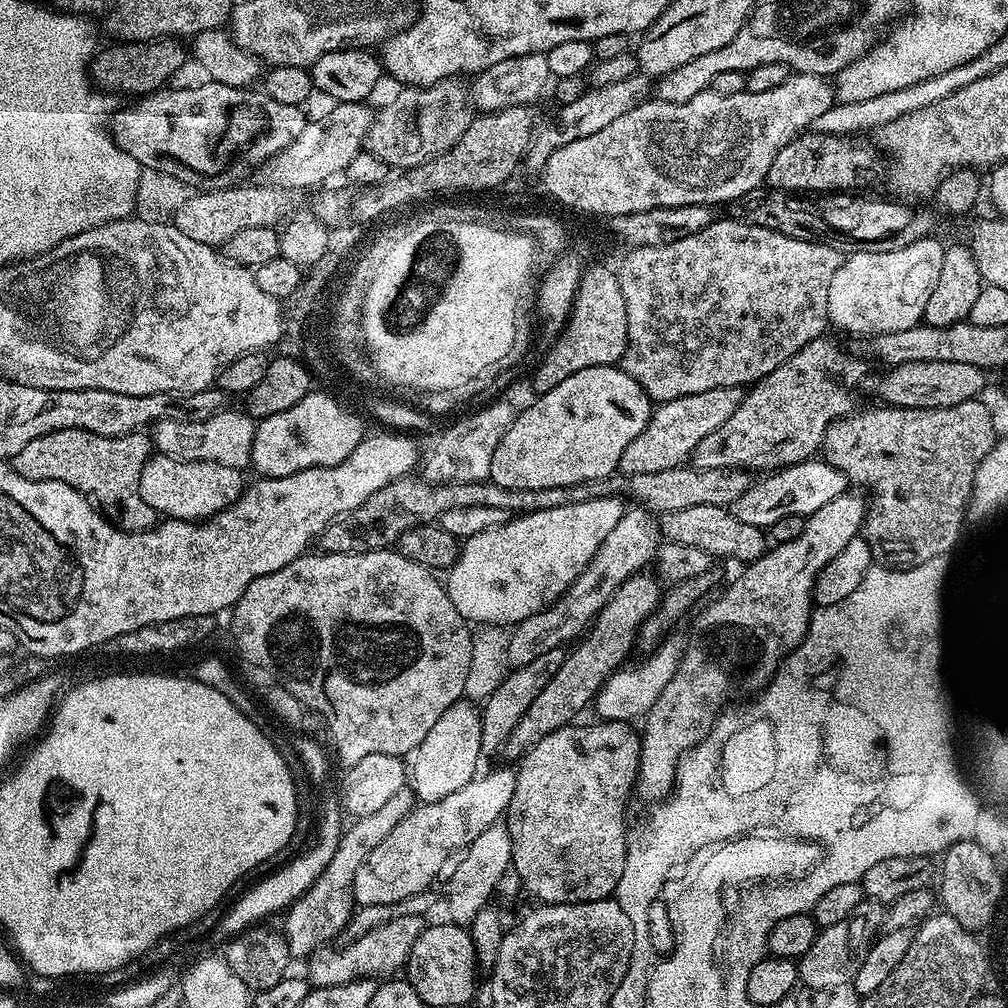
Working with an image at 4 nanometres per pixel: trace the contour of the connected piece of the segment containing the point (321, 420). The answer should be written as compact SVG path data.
M313 390L308 393L306 398L302 398L302 402L298 402L294 406L290 406L290 410L282 410L282 414L270 414L270 418L259 421L256 426L256 433L254 434L254 446L252 447L252 462L250 465L251 471L256 471L255 474L260 478L282 478L290 474L298 474L307 468L329 468L330 466L338 466L338 462L342 462L346 458L350 458L350 454L354 454L356 447L364 441L366 429L364 429L365 417L359 411L347 412L338 401L332 396L327 396L324 392Z

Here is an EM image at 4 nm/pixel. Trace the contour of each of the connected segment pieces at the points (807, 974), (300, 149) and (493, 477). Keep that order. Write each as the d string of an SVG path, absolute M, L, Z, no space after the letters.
M862 902L854 906L854 910L842 922L834 926L819 929L814 946L806 950L798 961L798 980L806 988L822 988L833 990L851 985L856 976L858 966L862 966L862 958L870 950L870 946L881 935L884 926L885 909L875 902Z
M367 103L362 104L336 104L332 106L325 116L317 120L309 119L305 123L302 134L286 146L278 154L274 154L258 169L258 176L263 183L273 184L275 188L319 189L327 185L333 178L343 173L354 162L354 158L364 147L364 139L372 125L373 109Z
M611 364L590 366L586 370L578 370L578 374L570 374L570 378L566 378L566 382L558 382L558 386L554 386L554 390L539 393L535 399L536 401L525 412L523 410L517 411L514 422L508 427L496 449L492 451L488 479L498 486L506 486L510 490L550 490L550 486L574 486L578 482L594 482L595 480L606 479L617 471L622 450L648 425L654 407L653 401L648 399L648 395L634 382L634 378L630 378L630 374L626 374L623 368Z

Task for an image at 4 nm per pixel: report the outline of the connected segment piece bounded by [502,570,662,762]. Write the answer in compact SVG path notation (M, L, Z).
M640 570L635 575L628 576L616 590L606 604L602 606L596 619L590 627L571 645L570 651L558 666L554 678L546 686L542 686L542 694L530 702L526 714L522 714L518 726L504 743L503 755L508 755L509 761L519 761L520 757L533 748L546 734L554 734L554 730L565 728L573 723L576 716L584 707L593 703L594 697L604 684L604 681L621 667L627 659L626 654L641 624L657 611L662 599L661 581L655 575L647 576L647 571Z

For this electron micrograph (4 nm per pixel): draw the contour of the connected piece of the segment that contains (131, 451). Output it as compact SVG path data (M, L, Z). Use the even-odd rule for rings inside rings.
M58 430L34 438L34 442L12 456L10 463L22 478L53 480L74 486L74 490L88 497L123 532L145 532L158 523L156 511L146 506L140 497L140 475L153 452L154 445L143 431L125 436L103 436L86 430Z

